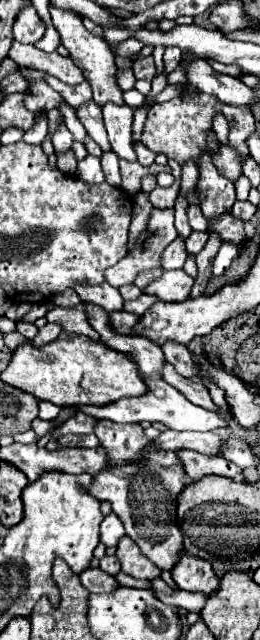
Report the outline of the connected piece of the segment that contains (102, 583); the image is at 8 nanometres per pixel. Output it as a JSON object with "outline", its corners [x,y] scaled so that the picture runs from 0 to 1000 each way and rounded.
{"outline":[[[338,888],[308,897],[315,916],[338,919],[338,925],[354,928],[385,928],[385,925],[431,925],[446,919],[462,919],[454,906],[408,894],[392,894],[385,888]]]}

